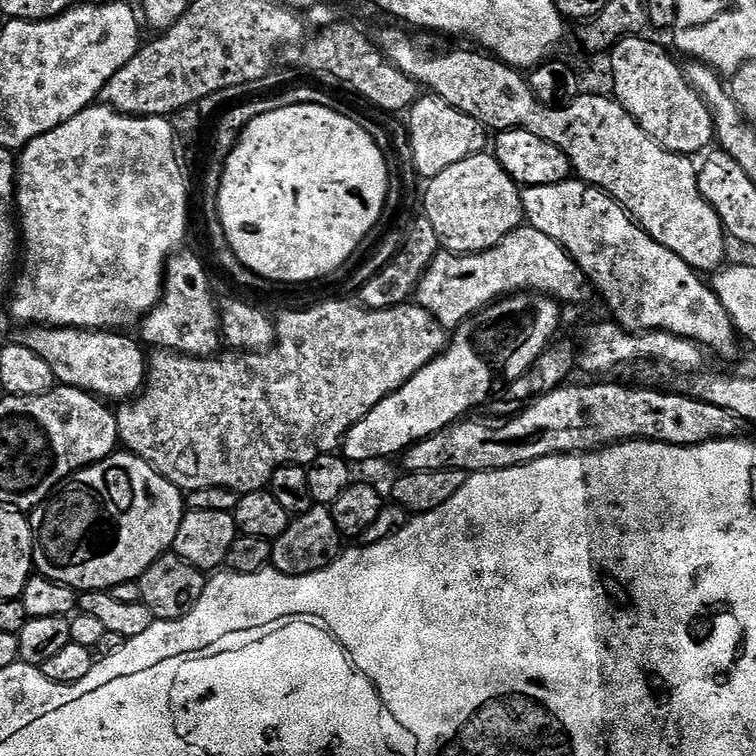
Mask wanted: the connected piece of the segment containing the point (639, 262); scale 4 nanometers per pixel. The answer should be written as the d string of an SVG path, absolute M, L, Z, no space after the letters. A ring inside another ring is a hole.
M569 178L550 186L525 187L520 193L520 201L527 227L542 230L546 238L554 238L554 242L558 242L558 246L570 254L572 261L588 277L589 285L595 291L596 288L600 291L605 306L612 311L611 319L624 331L637 334L669 332L685 340L693 340L705 349L713 348L724 356L735 354L738 341L736 327L711 287L705 281L704 284L700 281L703 280L701 273L682 262L678 254L666 250L666 246L654 242L654 238L640 229L640 225L633 221L617 200L579 178Z

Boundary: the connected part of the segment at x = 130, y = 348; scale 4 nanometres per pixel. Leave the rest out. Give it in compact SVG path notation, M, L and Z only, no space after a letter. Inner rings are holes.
M24 326L19 331L18 342L47 362L50 370L54 370L57 385L91 392L108 402L128 402L141 395L148 374L148 360L146 352L144 356L145 349L135 339L119 336L121 333L116 330Z

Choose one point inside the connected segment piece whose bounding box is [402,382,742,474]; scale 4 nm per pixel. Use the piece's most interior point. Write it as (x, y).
(582, 418)

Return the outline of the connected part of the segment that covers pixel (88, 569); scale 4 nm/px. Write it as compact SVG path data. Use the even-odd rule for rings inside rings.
M127 450L117 451L97 464L91 464L89 468L81 468L79 472L72 473L43 504L31 509L30 519L32 522L32 563L35 571L41 576L50 578L59 584L65 584L81 592L106 592L122 582L131 580L139 581L142 575L159 556L165 555L171 549L174 538L178 534L178 526L182 522L186 511L186 496L181 489L176 488L162 474L158 474L142 458L133 456Z

